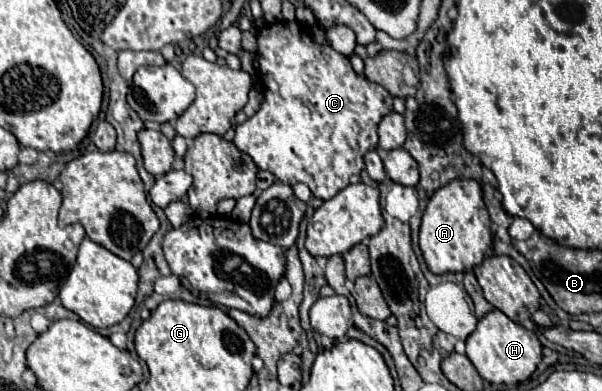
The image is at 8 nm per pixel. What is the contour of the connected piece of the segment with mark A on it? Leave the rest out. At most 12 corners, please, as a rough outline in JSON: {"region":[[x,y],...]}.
{"region":[[458,178],[428,200],[420,250],[466,272],[492,244],[482,188]]}

